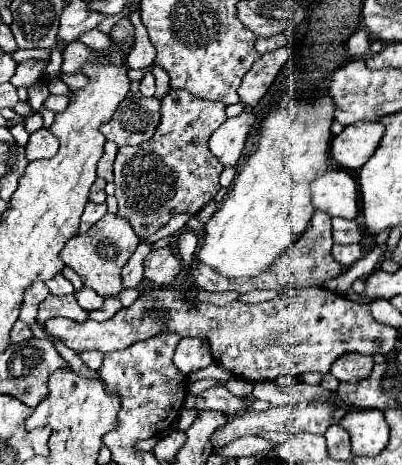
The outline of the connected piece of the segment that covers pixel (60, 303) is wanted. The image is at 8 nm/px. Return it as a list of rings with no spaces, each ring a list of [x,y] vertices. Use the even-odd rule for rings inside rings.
[[[48,295],[40,303],[40,311],[38,311],[38,319],[36,321],[40,325],[44,325],[52,317],[66,317],[66,319],[84,323],[88,319],[88,313],[76,303],[76,297],[74,295],[64,295],[64,297]]]

